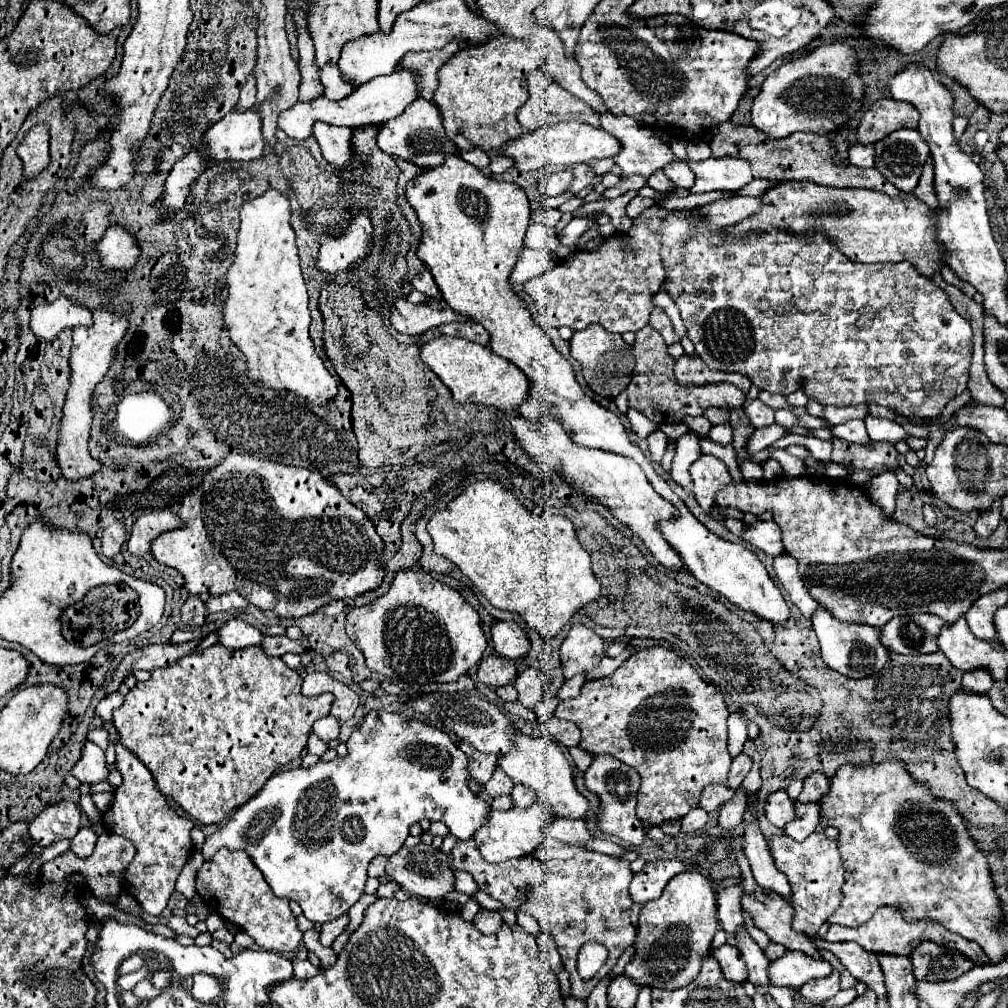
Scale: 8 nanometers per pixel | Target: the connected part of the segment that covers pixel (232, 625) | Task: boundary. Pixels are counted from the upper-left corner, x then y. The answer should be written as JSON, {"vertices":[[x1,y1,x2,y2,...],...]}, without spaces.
{"vertices":[[230,619,220,627,220,643,230,649,244,649,250,645,260,645,264,635,250,623,240,619]]}

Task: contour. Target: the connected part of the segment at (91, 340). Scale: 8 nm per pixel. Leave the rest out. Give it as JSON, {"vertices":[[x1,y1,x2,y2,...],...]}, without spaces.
{"vertices":[[94,311,94,325,84,329,84,327,74,327,74,343,72,343,72,355,70,355,70,387,66,393,66,403,62,409,62,419,60,419,60,429,58,429,58,441,56,441,56,457,62,467,62,475,66,479,80,479,80,477,90,477,100,469,100,463,92,459,88,451,88,437,90,437,90,423,92,423,92,395,96,385,104,379,108,373,114,357,118,343,122,341,124,333,128,329,128,319,126,317,116,317,114,313,108,311]]}

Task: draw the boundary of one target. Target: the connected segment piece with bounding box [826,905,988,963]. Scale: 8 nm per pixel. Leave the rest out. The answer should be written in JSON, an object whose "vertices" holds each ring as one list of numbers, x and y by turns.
{"vertices":[[882,905,874,917,870,921,866,921,860,927,846,927,846,925,832,925,826,933,826,941,836,943,836,941,856,941,858,945,862,945,864,949,872,951,872,953,894,953,894,955,910,955,922,941,932,941,956,951,962,951,966,957,974,959,976,963,988,963,982,949,978,947,978,943,964,939,958,933,950,933,946,931,938,921,932,919,918,919,918,921,906,921,904,913,898,907,888,907]]}

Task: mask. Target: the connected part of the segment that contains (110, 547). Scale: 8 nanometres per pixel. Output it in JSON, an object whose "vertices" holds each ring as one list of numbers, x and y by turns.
{"vertices":[[120,521,112,523,110,527,104,529,102,553,104,553,108,559,112,559,116,553,120,553,124,541,126,541,126,527,124,527,124,523,120,523]]}

